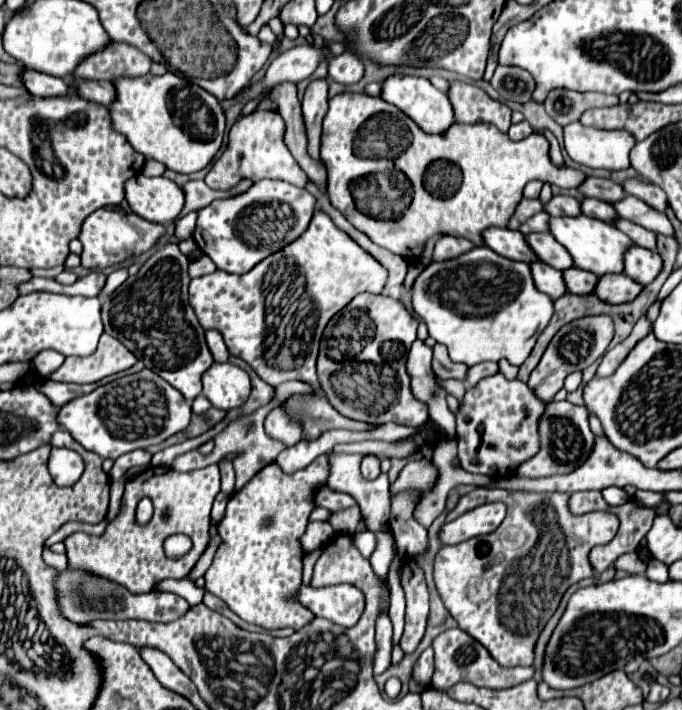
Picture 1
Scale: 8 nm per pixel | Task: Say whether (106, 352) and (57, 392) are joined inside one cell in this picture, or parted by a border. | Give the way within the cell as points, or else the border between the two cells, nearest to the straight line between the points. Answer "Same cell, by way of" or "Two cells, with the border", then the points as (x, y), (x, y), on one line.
Two cells, with the border (48, 378), (51, 381), (58, 381), (63, 383), (76, 383), (79, 385), (91, 384), (100, 381)

